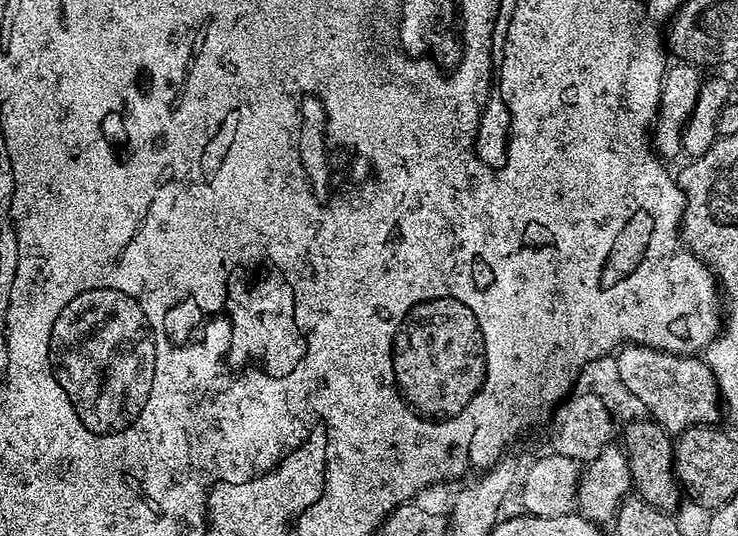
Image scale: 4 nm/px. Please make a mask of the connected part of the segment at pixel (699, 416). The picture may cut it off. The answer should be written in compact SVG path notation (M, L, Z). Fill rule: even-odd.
M626 344L614 357L622 382L645 403L647 415L668 433L684 434L697 426L712 426L719 421L720 412L722 416L720 386L707 359L675 356L641 344Z

